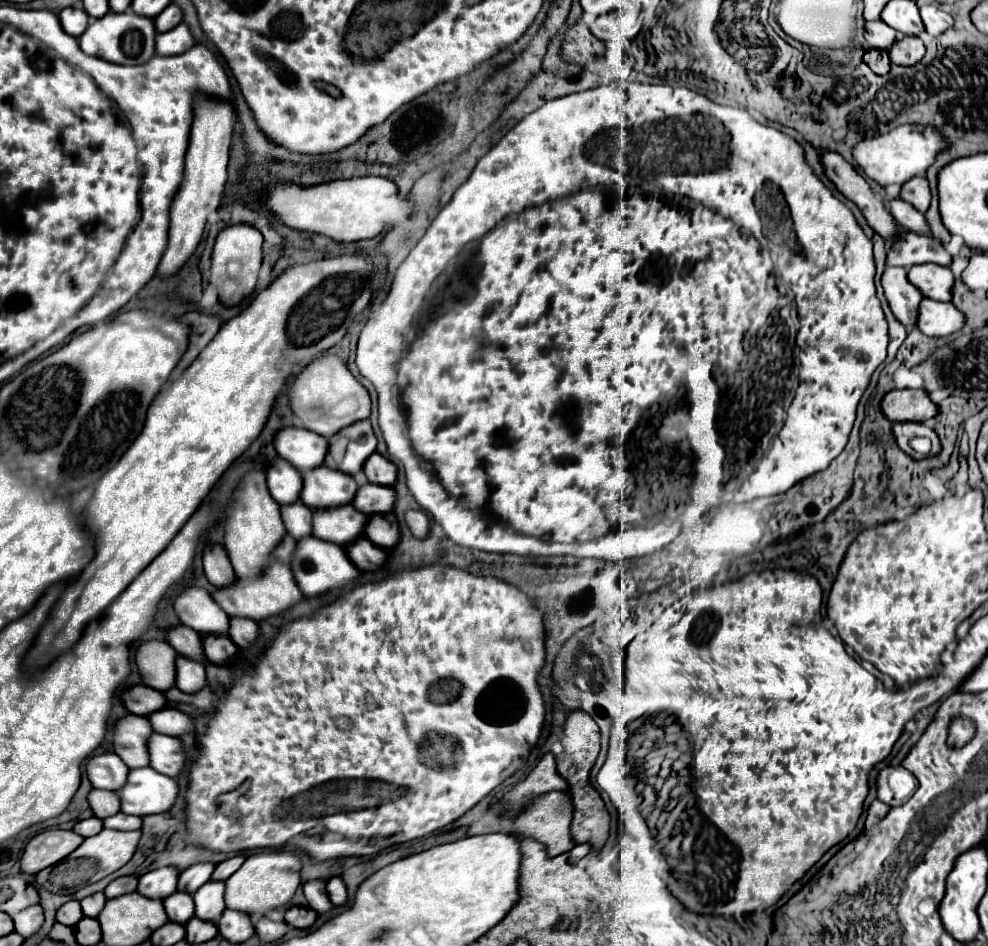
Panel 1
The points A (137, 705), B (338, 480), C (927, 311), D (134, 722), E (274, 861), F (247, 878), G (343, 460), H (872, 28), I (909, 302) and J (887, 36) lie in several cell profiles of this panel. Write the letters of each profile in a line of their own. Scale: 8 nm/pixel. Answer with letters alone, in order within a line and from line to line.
A
B
C
D
E F
G
H J
I

